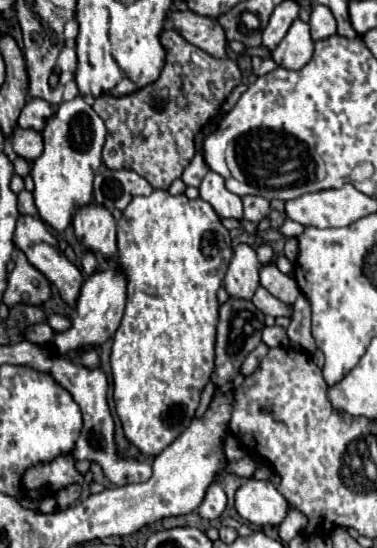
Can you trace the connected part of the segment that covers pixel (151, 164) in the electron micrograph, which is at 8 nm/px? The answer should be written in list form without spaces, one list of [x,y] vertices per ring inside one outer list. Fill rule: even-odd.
[[[166,28],[162,32],[162,44],[166,48],[166,66],[160,74],[160,78],[142,90],[122,96],[122,98],[110,98],[100,96],[94,102],[94,112],[106,122],[106,144],[102,150],[102,158],[108,170],[132,170],[140,176],[144,176],[154,188],[168,190],[168,186],[182,176],[182,170],[190,164],[190,160],[196,154],[194,138],[196,134],[218,114],[222,102],[228,98],[228,94],[242,82],[242,72],[238,64],[230,58],[216,60],[202,52],[200,48],[186,42],[174,28]]]

